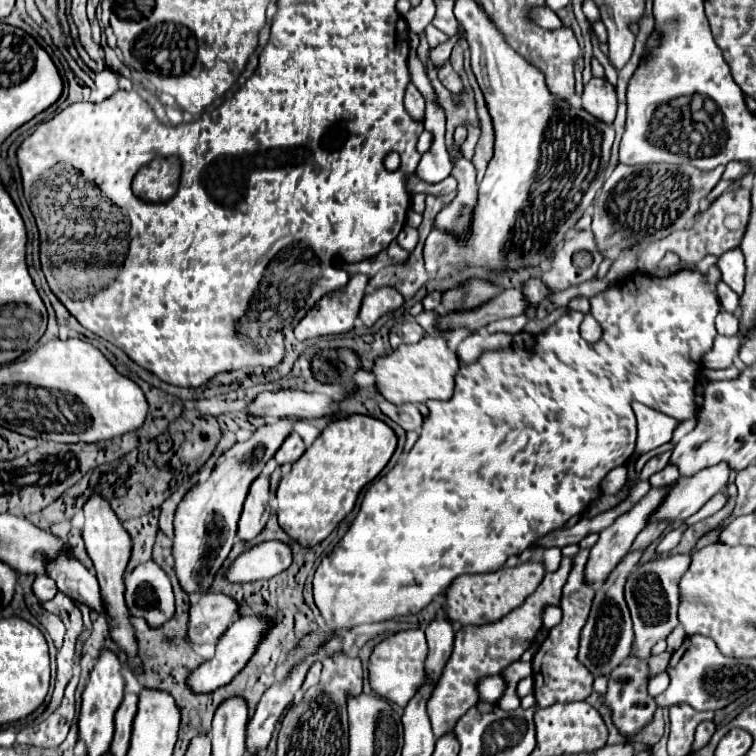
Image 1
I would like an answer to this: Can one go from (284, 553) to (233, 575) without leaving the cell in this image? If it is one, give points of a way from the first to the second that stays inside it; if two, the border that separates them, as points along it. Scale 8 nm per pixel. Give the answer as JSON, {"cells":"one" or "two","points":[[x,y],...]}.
{"cells":"one","points":[[275,545]]}

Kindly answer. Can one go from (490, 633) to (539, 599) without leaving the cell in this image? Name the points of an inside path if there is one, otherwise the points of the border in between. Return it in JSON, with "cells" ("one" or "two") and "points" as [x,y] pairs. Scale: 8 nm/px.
{"cells":"one","points":[[532,610]]}

